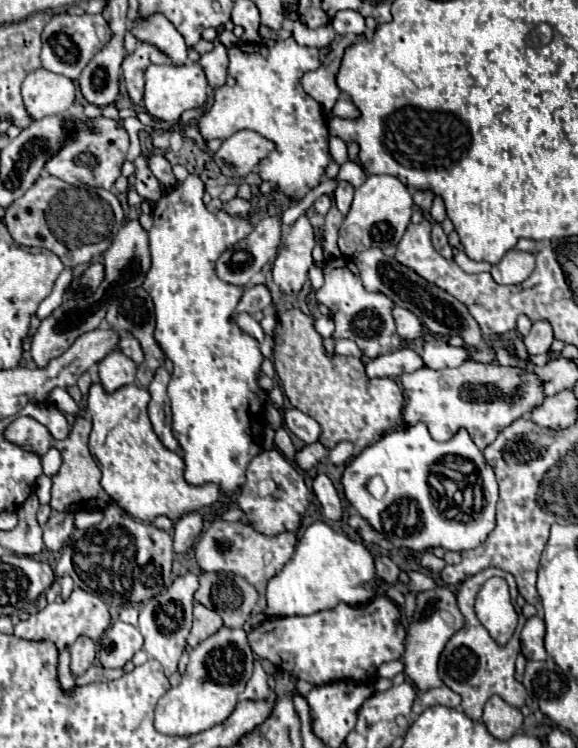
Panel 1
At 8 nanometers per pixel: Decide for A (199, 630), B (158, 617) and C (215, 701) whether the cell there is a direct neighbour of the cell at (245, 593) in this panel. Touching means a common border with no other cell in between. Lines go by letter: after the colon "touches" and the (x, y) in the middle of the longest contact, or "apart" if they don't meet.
A: touches (213, 610)
B: touches (195, 589)
C: touches (232, 627)

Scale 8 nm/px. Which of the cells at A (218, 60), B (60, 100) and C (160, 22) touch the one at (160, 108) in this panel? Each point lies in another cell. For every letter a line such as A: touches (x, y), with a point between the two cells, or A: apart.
A: touches (205, 74)
B: apart
C: touches (176, 65)

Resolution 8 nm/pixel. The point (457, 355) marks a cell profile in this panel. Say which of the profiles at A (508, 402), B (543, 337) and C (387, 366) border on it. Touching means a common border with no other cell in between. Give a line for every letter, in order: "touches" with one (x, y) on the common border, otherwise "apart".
A: touches (447, 367)
B: apart
C: touches (421, 358)

